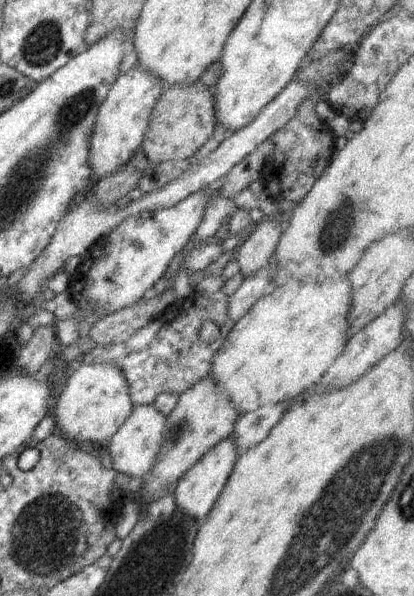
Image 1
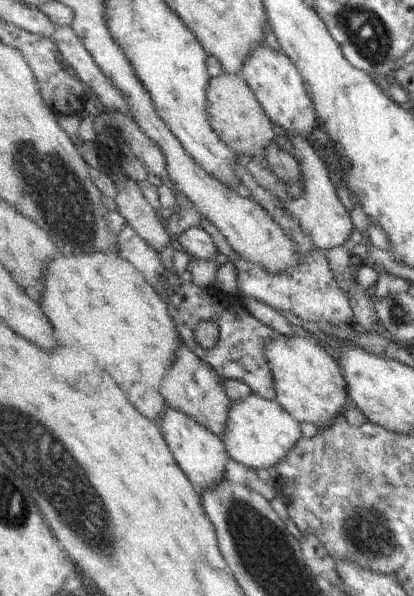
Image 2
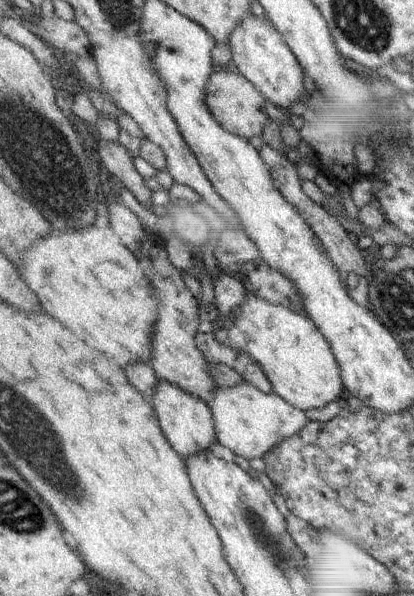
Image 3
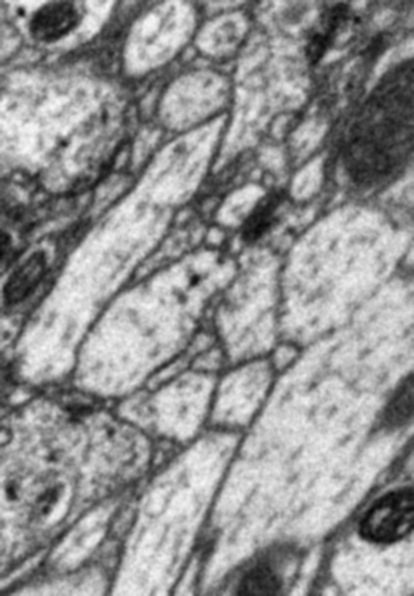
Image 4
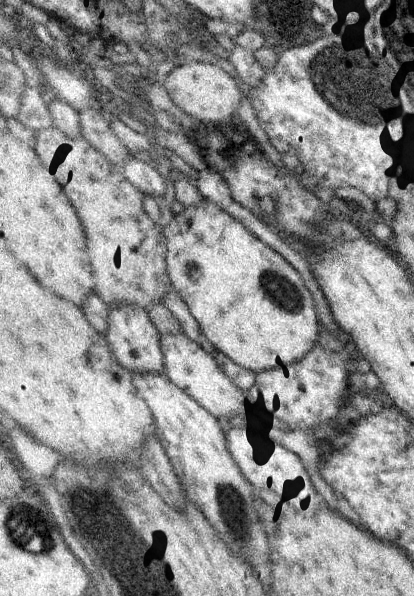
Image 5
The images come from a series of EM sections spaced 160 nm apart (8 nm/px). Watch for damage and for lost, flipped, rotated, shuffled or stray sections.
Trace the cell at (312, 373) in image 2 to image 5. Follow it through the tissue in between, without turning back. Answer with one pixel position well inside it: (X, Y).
(252, 307)

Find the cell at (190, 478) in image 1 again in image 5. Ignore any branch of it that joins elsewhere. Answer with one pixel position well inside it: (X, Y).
(132, 339)

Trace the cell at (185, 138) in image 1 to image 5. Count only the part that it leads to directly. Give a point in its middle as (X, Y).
(205, 93)

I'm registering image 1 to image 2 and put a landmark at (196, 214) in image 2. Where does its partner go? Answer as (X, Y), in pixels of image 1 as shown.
(217, 214)

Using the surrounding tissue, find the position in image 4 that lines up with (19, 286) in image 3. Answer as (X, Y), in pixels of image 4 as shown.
(394, 286)

